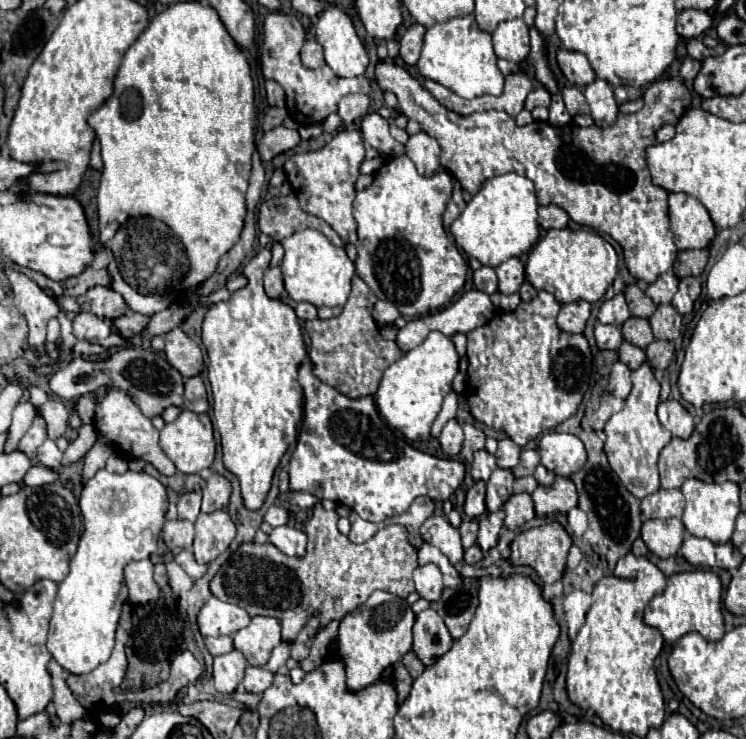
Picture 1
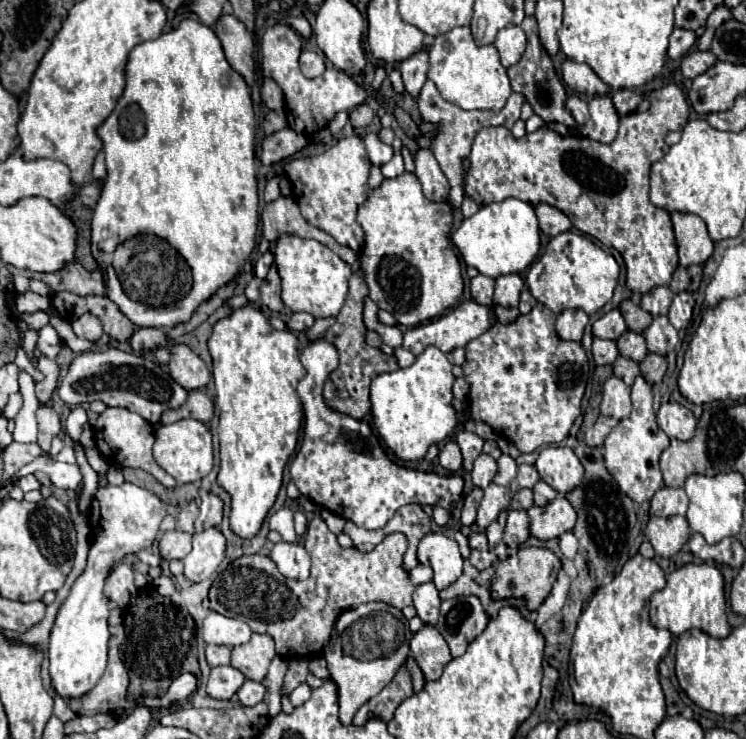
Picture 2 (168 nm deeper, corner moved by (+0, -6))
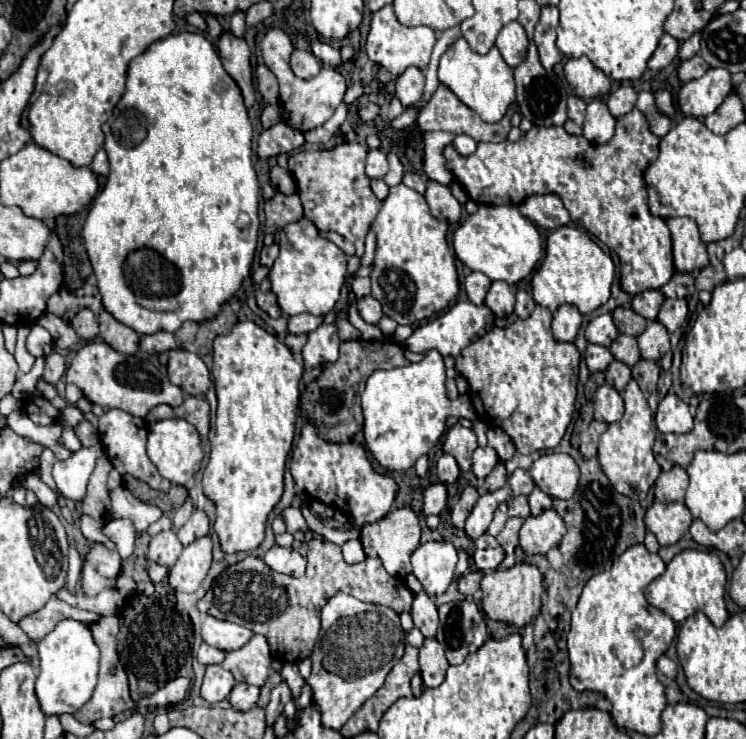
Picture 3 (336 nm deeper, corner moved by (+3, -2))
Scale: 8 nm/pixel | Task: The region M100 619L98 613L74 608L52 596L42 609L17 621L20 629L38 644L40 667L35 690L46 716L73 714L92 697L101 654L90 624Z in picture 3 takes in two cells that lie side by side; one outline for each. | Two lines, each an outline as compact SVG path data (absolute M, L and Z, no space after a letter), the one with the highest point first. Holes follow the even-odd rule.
M52 596L42 609L30 613L17 621L17 624L32 641L39 642L56 627L58 621L64 619L77 619L77 621L91 624L100 620L101 616L98 613L92 613L92 611L74 608Z
M77 619L58 621L56 627L37 642L40 667L35 685L40 708L46 716L73 714L89 701L97 685L100 648L90 624Z

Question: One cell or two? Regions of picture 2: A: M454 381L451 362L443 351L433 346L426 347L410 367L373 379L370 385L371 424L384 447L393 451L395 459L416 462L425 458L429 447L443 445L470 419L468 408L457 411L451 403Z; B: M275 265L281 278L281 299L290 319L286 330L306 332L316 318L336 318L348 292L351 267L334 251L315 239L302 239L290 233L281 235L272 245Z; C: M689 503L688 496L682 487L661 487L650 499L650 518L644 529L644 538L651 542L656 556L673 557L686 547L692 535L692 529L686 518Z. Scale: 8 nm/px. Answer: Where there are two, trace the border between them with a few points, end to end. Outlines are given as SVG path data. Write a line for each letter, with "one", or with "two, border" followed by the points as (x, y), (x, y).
A: one
B: two, border (289, 313), (304, 311), (316, 317)
C: two, border (650, 516), (671, 516), (675, 514), (685, 516)

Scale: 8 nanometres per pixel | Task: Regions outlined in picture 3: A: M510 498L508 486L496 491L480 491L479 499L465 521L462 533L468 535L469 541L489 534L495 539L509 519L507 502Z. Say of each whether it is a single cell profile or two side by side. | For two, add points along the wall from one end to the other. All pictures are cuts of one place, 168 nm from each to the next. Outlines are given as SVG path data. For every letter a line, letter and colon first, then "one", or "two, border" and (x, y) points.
A: two, border (506, 502), (503, 501), (495, 509), (487, 526), (487, 533)

